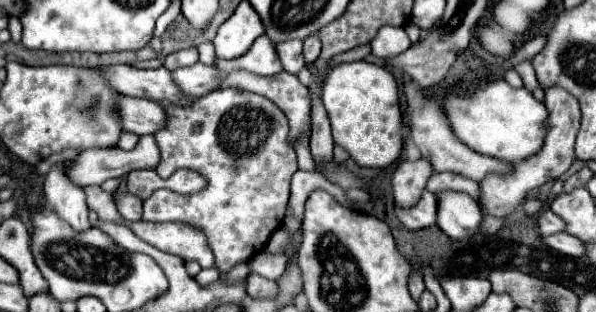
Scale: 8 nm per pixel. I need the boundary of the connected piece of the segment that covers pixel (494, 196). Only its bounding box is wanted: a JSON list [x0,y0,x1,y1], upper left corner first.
[480,85,580,219]

